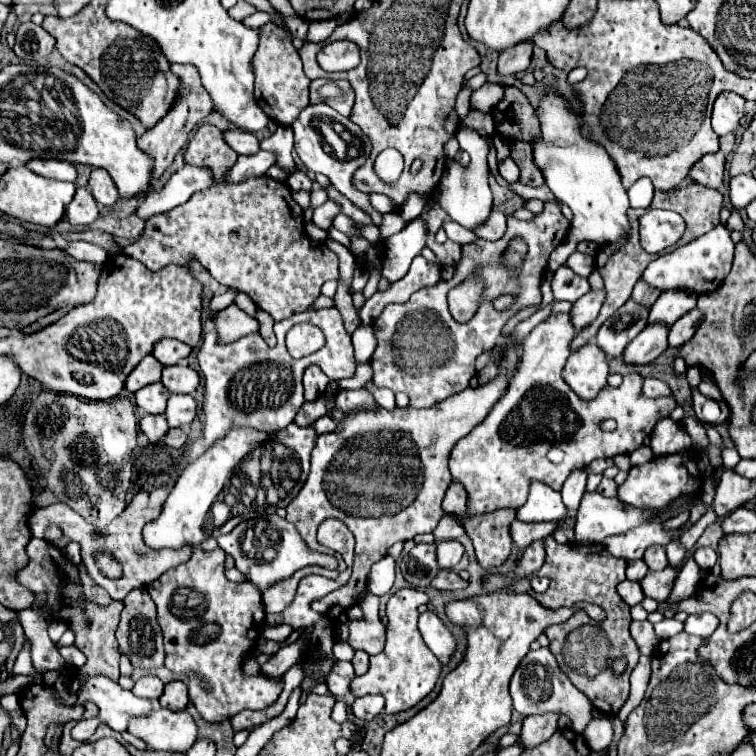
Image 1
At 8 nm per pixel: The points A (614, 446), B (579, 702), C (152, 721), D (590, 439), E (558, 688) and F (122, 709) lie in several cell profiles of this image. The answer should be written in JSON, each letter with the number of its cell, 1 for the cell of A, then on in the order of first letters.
{"A":1,"B":2,"C":3,"D":1,"E":2,"F":4}

